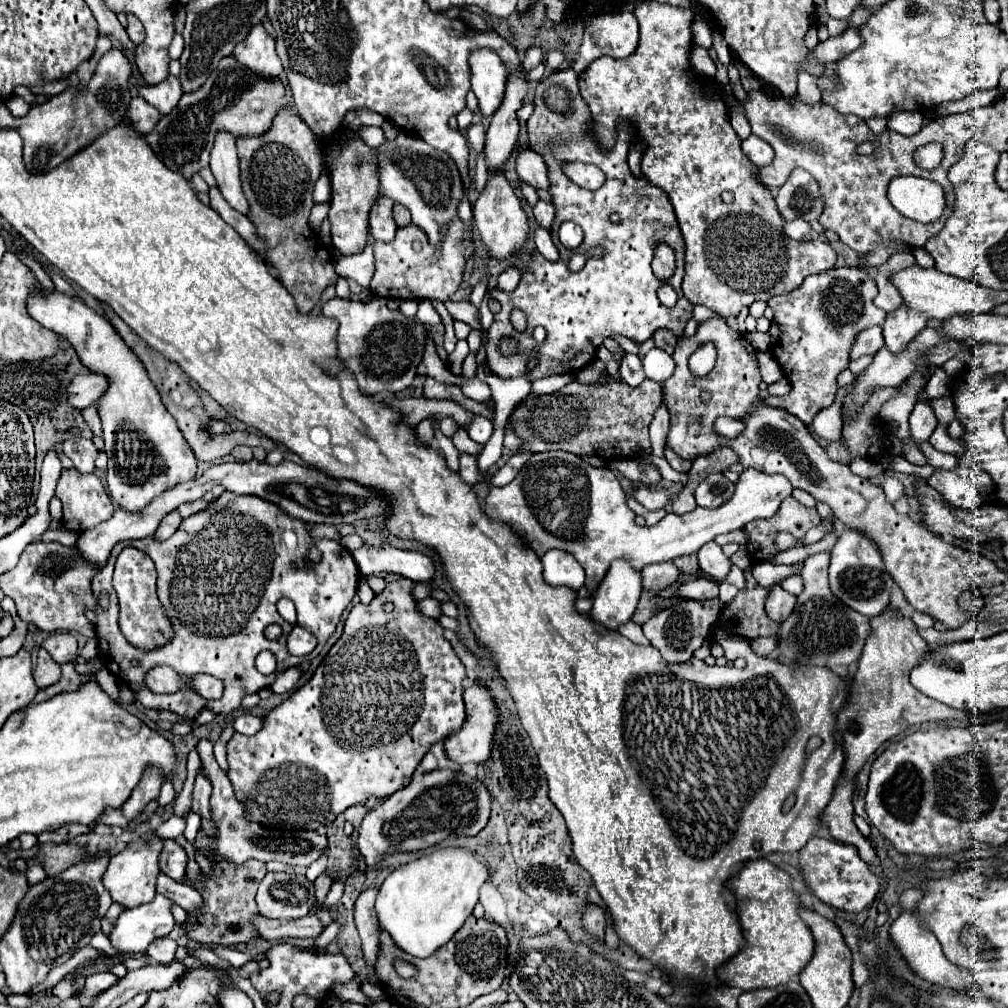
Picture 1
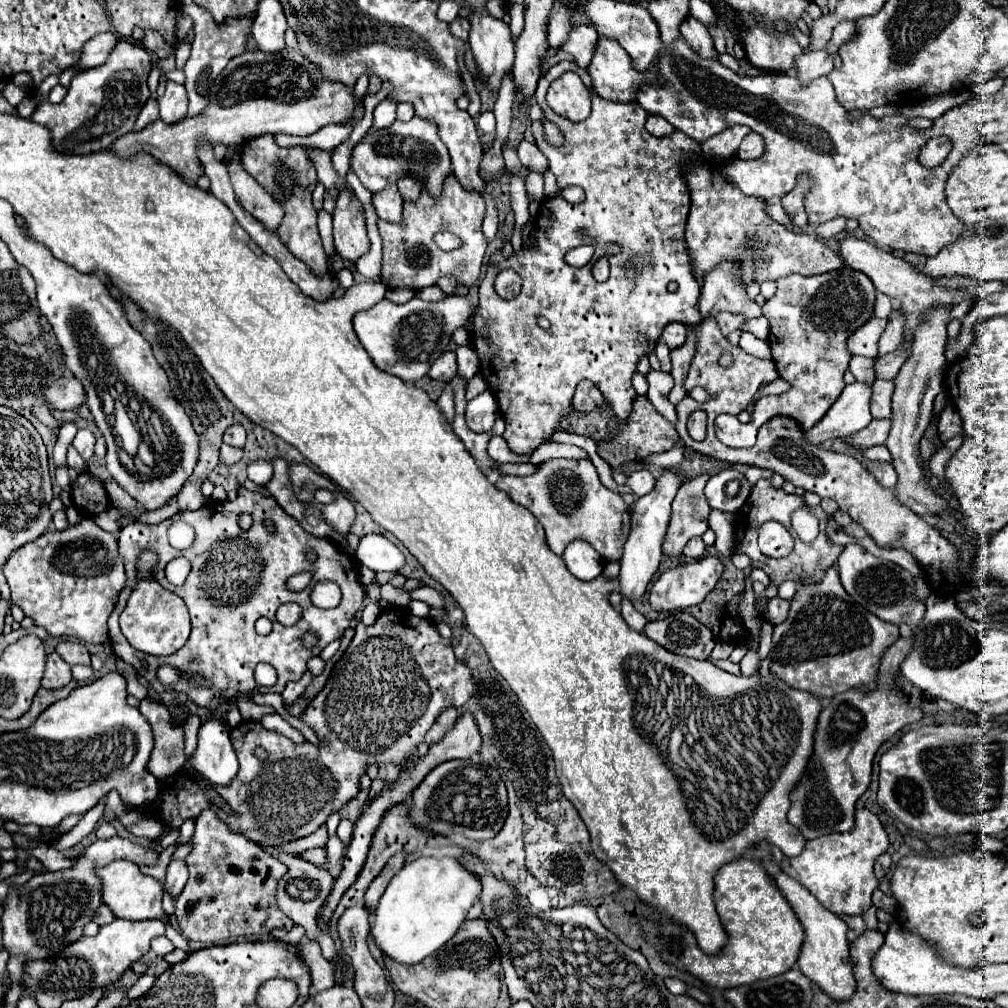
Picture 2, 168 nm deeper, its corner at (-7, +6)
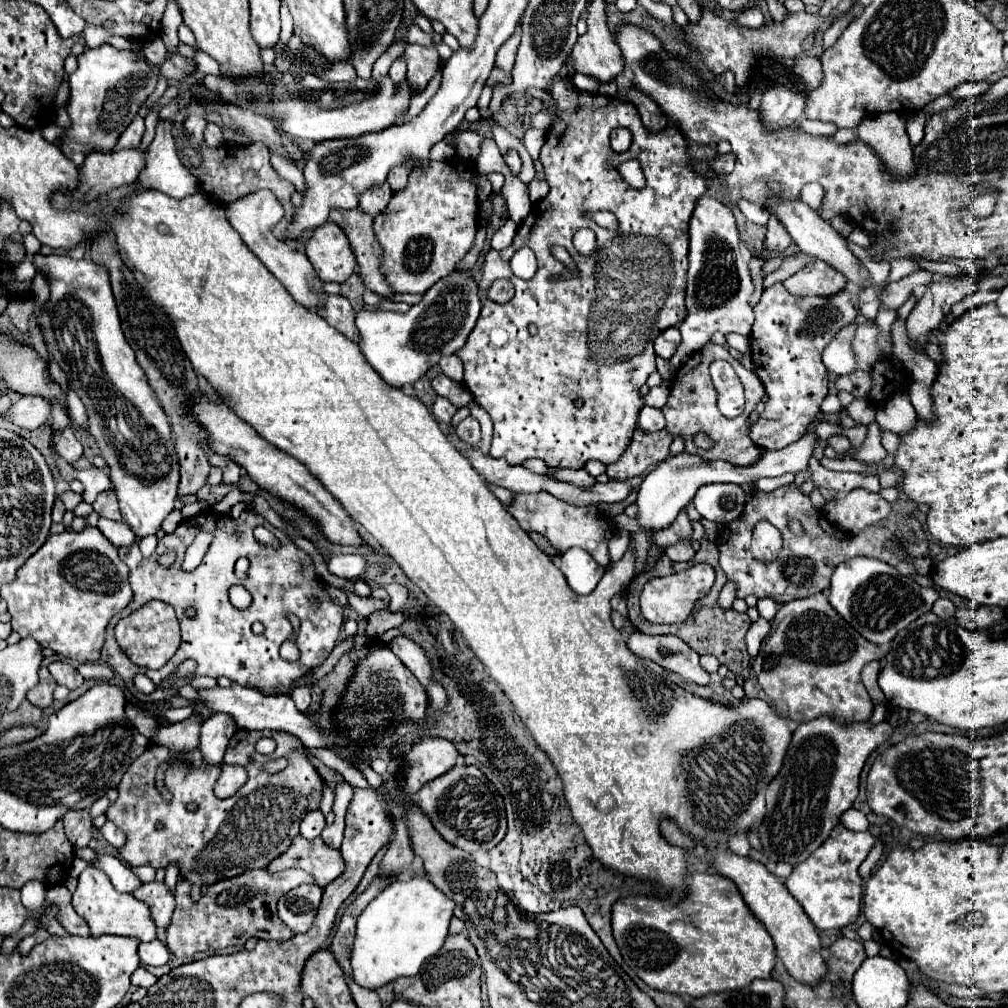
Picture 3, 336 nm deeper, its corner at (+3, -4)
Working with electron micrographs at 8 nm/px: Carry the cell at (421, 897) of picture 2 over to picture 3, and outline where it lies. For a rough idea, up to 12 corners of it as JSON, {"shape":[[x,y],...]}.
{"shape":[[427,877],[393,881],[359,915],[363,989],[415,977],[455,903]]}

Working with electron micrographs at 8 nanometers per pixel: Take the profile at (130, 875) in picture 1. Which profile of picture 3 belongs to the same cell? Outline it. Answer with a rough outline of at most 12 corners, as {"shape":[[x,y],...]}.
{"shape":[[93,865],[73,909],[91,937],[157,937],[149,907]]}

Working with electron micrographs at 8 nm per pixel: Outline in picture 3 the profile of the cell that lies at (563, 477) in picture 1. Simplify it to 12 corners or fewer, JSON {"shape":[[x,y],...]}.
{"shape":[[517,495],[507,511],[561,553],[609,567],[615,527],[597,507]]}

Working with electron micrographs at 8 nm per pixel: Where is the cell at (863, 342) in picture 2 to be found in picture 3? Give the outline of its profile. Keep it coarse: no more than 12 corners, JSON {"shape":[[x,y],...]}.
{"shape":[[853,325],[843,327],[823,351],[825,367],[835,375],[855,371]]}

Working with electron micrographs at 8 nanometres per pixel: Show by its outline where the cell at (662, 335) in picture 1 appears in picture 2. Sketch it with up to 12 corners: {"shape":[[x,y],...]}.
{"shape":[[669,323],[661,339],[669,349],[681,347],[687,329],[681,323]]}

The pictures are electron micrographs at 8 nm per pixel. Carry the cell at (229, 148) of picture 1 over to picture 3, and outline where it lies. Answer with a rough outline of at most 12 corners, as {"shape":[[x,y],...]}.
{"shape":[[273,191],[227,205],[243,243],[305,309],[319,311],[319,275],[303,251],[275,239]]}

